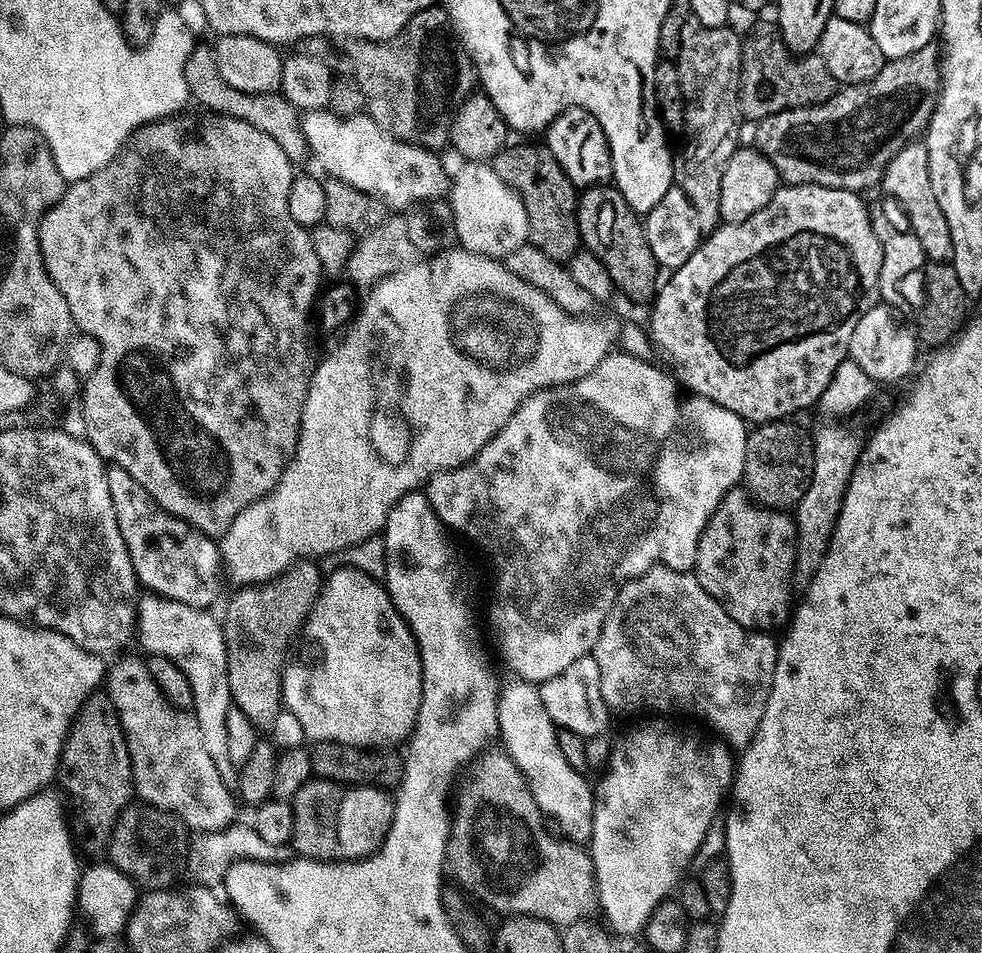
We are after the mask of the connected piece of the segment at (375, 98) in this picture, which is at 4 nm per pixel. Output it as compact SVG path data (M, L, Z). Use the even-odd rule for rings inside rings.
M433 6L414 14L410 22L406 22L406 26L402 26L402 30L389 40L357 40L354 36L309 36L307 40L299 41L298 48L301 53L318 58L331 68L333 73L351 78L360 87L368 103L366 115L384 132L390 133L396 140L405 140L407 144L414 144L425 150L440 150L443 144L449 143L452 118L462 101L473 95L474 85L478 80L468 53L458 51L458 41L448 13L440 6Z

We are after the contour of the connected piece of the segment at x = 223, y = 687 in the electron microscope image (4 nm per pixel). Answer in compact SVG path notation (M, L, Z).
M144 594L139 597L136 610L135 631L140 636L140 644L145 648L145 653L153 656L165 656L170 658L190 678L190 690L194 690L194 702L191 711L198 722L198 730L202 730L202 742L214 758L214 766L218 766L218 774L225 784L232 786L236 783L238 769L230 762L230 753L226 742L226 714L234 706L230 694L230 682L226 670L226 642L224 641L224 630L219 619L212 617L213 613L201 610L194 606L186 606L182 602L168 600L165 596L155 594Z

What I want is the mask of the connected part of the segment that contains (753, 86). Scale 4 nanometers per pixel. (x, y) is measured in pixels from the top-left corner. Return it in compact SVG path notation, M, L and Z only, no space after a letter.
M775 23L756 24L743 37L740 46L740 114L745 121L759 122L767 116L791 108L809 108L812 104L825 104L838 91L836 79L816 54L797 54L786 46Z

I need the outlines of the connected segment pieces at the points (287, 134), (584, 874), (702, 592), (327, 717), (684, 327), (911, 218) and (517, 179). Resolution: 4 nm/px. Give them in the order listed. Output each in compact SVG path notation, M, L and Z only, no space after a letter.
M193 47L192 52L186 58L184 73L189 97L193 101L197 100L202 107L209 108L212 114L223 113L236 120L250 122L250 126L262 130L262 134L270 134L270 138L274 138L274 142L278 142L278 146L282 146L282 150L286 150L286 154L293 162L300 162L303 156L309 155L304 131L300 129L301 113L283 94L276 92L246 94L242 90L234 90L234 86L224 84L222 74L218 74L216 53L211 47Z
M488 750L483 753L475 761L474 768L477 768L476 776L472 776L464 784L464 789L460 792L460 805L455 805L454 811L451 813L450 819L452 822L452 835L448 838L448 858L446 861L447 867L456 875L455 883L459 885L465 893L471 894L477 901L488 904L494 910L513 916L533 916L539 920L546 920L549 924L557 926L567 926L595 917L598 912L598 901L596 898L596 875L594 874L594 866L592 865L591 855L581 845L572 843L567 838L561 838L559 835L551 836L544 829L546 817L540 811L540 807L536 805L536 799L532 797L530 786L526 782L526 778L520 773L520 767L512 761L512 757L505 754L503 751L492 752Z
M657 566L641 576L626 581L614 598L614 606L610 606L610 614L606 614L606 622L598 634L598 642L594 649L594 655L600 671L600 685L602 686L602 698L606 706L613 712L685 712L688 716L697 716L705 720L713 728L715 735L723 740L733 750L743 750L752 743L754 734L758 730L758 722L762 722L762 710L766 710L766 702L770 698L770 690L774 682L774 670L776 669L777 641L766 632L754 632L751 628L744 628L706 590L698 583L691 571L679 568L666 568Z
M357 568L327 573L320 597L304 621L302 636L308 639L309 654L316 657L309 664L285 663L282 698L287 712L302 724L305 737L312 742L338 742L355 748L403 745L416 727L422 698L422 666L420 647L400 611L392 605L387 587Z
M784 184L777 188L770 202L766 202L766 206L758 210L758 214L750 214L746 222L721 223L715 230L707 233L701 239L700 246L694 250L694 254L690 254L690 259L682 262L682 266L669 275L672 277L659 285L650 308L650 339L655 351L661 352L677 368L677 372L674 372L675 379L689 393L705 396L710 402L738 414L743 420L756 426L768 421L783 421L785 418L795 417L795 412L800 412L819 401L835 373L835 368L848 356L848 343L859 319L878 303L880 295L879 270L882 266L883 251L872 225L870 208L860 199L861 193L845 188L827 188L817 184Z
M922 140L909 141L888 163L880 184L886 193L902 204L909 231L918 238L927 259L933 263L949 263L953 256L953 242L943 201L930 181L929 154L929 145L926 146Z
M509 143L492 157L490 163L492 169L522 198L528 219L528 239L532 245L555 260L571 260L582 244L576 225L578 188L564 173L547 143Z

